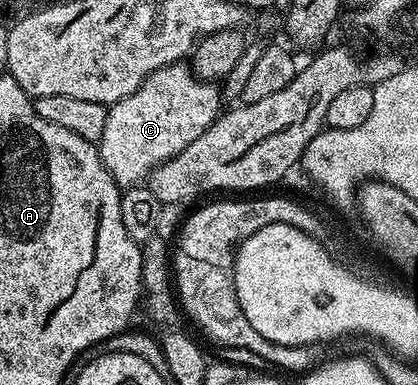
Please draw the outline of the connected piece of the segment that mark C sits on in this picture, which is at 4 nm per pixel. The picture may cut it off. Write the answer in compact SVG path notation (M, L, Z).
M178 63L164 65L159 71L152 73L147 80L127 99L119 99L114 105L108 106L107 124L103 127L103 135L99 142L101 158L118 186L133 187L144 182L153 170L163 162L169 161L183 147L195 143L207 127L211 127L223 109L222 90L212 81L203 81L188 64Z

